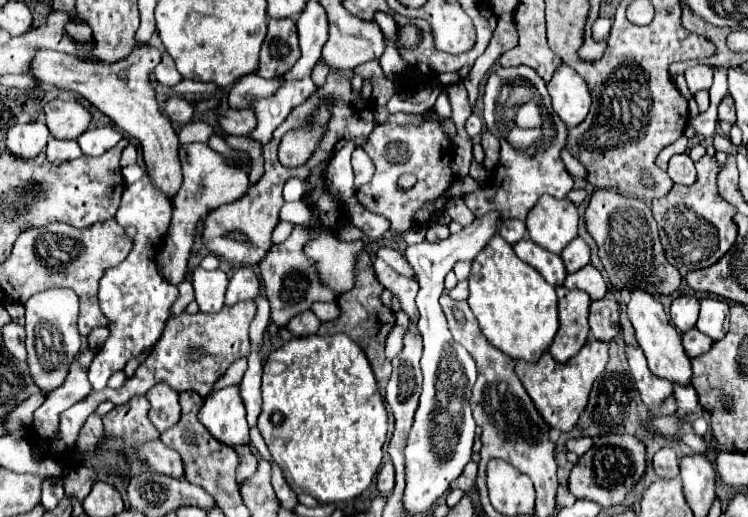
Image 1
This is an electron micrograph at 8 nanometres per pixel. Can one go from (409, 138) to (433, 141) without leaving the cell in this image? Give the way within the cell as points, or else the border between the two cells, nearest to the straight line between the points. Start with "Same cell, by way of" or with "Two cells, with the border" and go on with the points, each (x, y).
Same cell, by way of (421, 136)

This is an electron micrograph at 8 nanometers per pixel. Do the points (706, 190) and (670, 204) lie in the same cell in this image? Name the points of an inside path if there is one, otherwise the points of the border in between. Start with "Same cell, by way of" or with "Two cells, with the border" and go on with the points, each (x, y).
Same cell, by way of (697, 192)

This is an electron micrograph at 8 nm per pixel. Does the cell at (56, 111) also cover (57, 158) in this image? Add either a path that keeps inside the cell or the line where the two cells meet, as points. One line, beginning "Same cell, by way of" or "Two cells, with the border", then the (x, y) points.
Two cells, with the border (51, 137), (63, 141), (77, 140)

